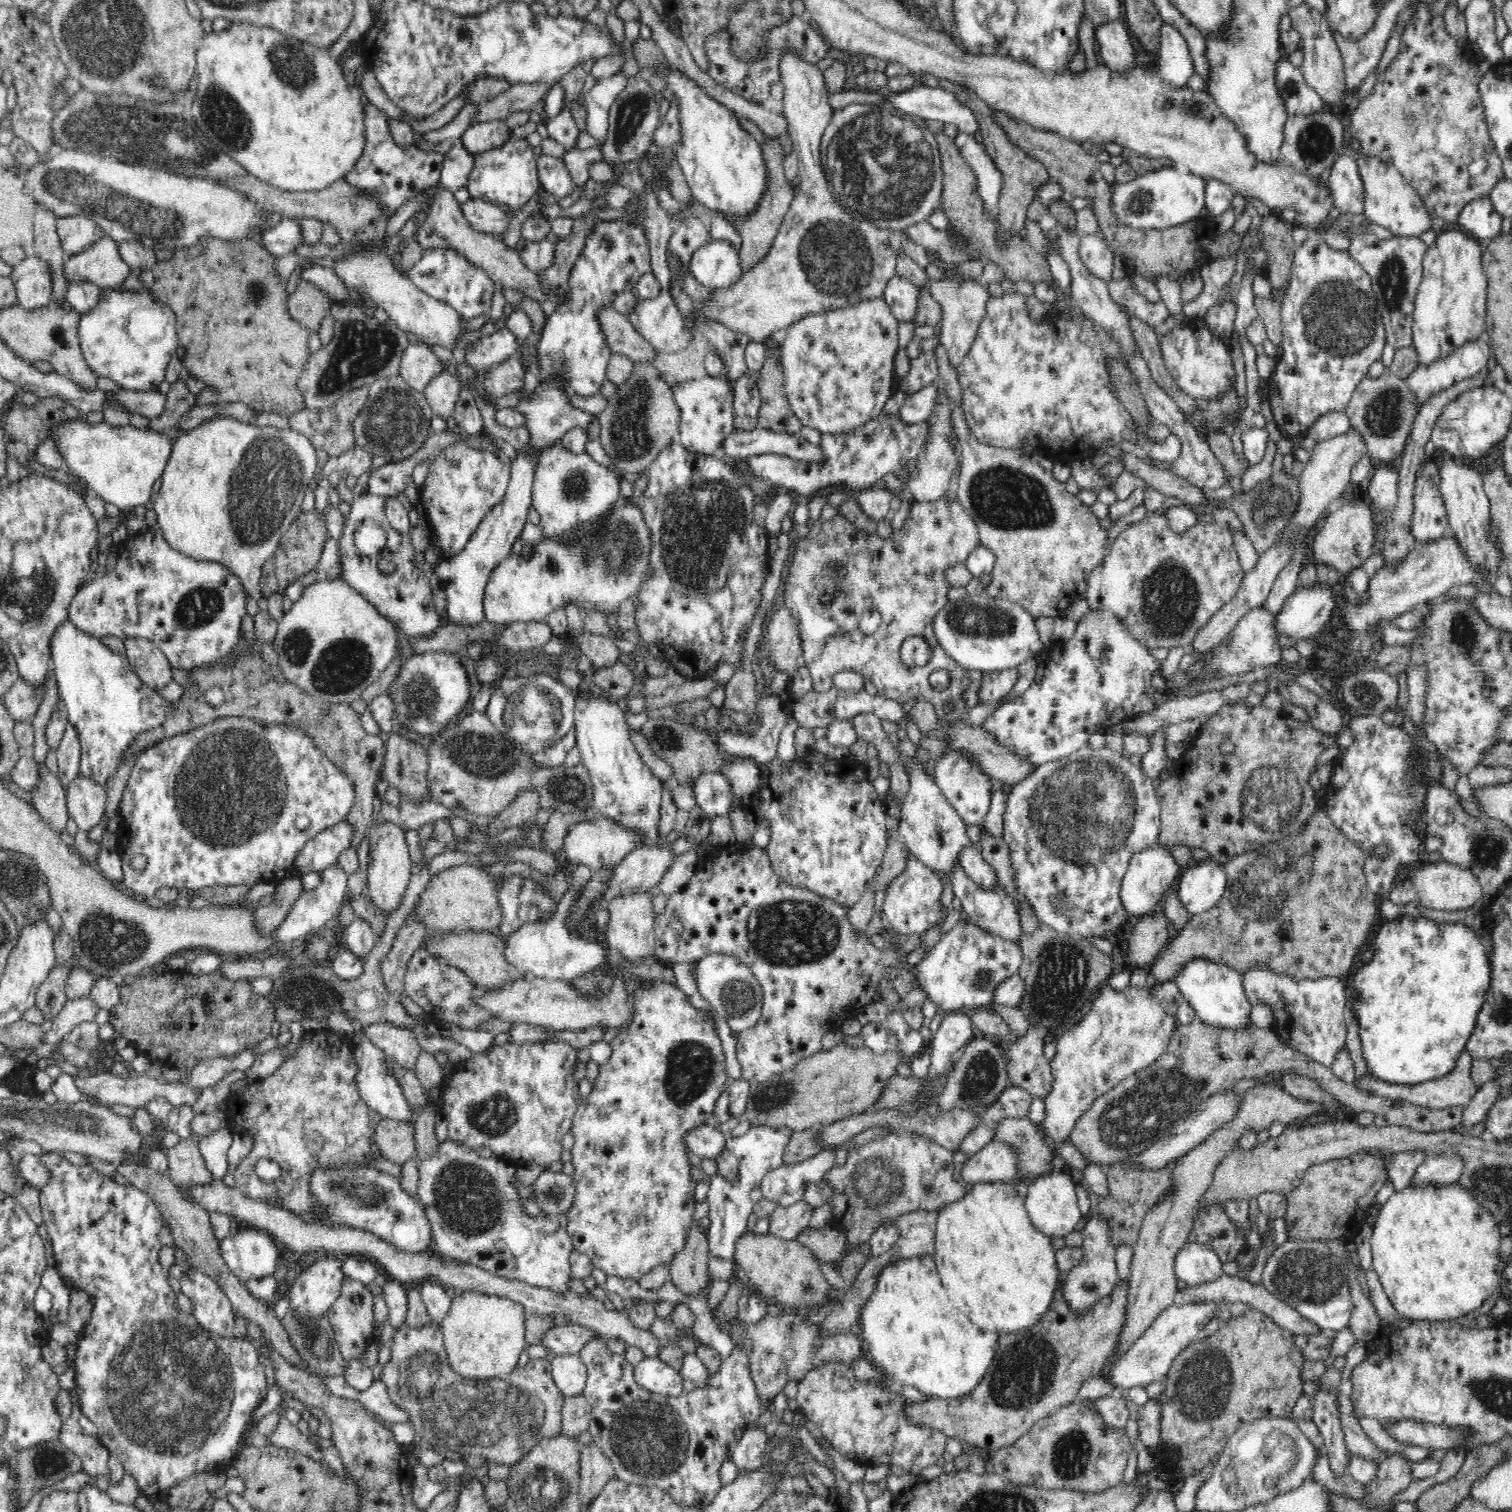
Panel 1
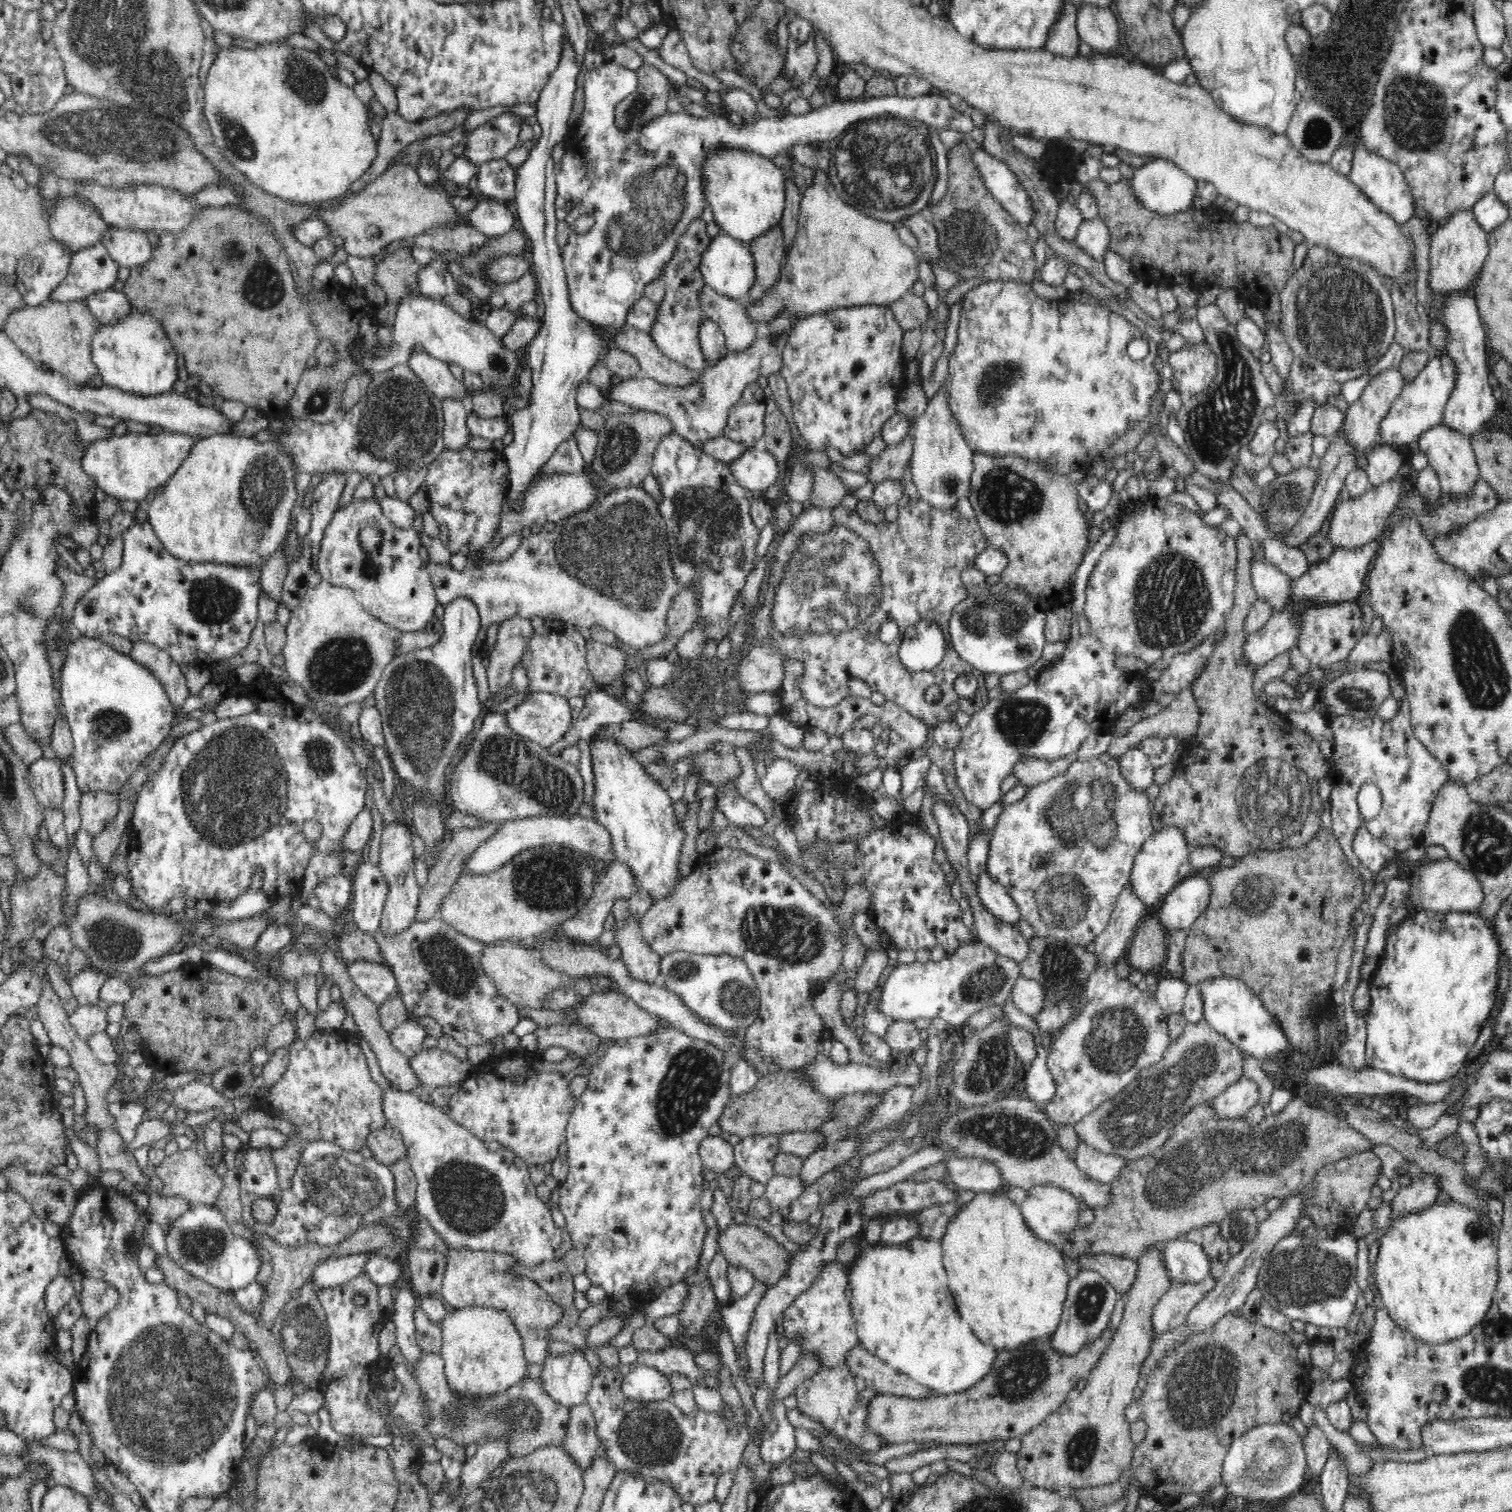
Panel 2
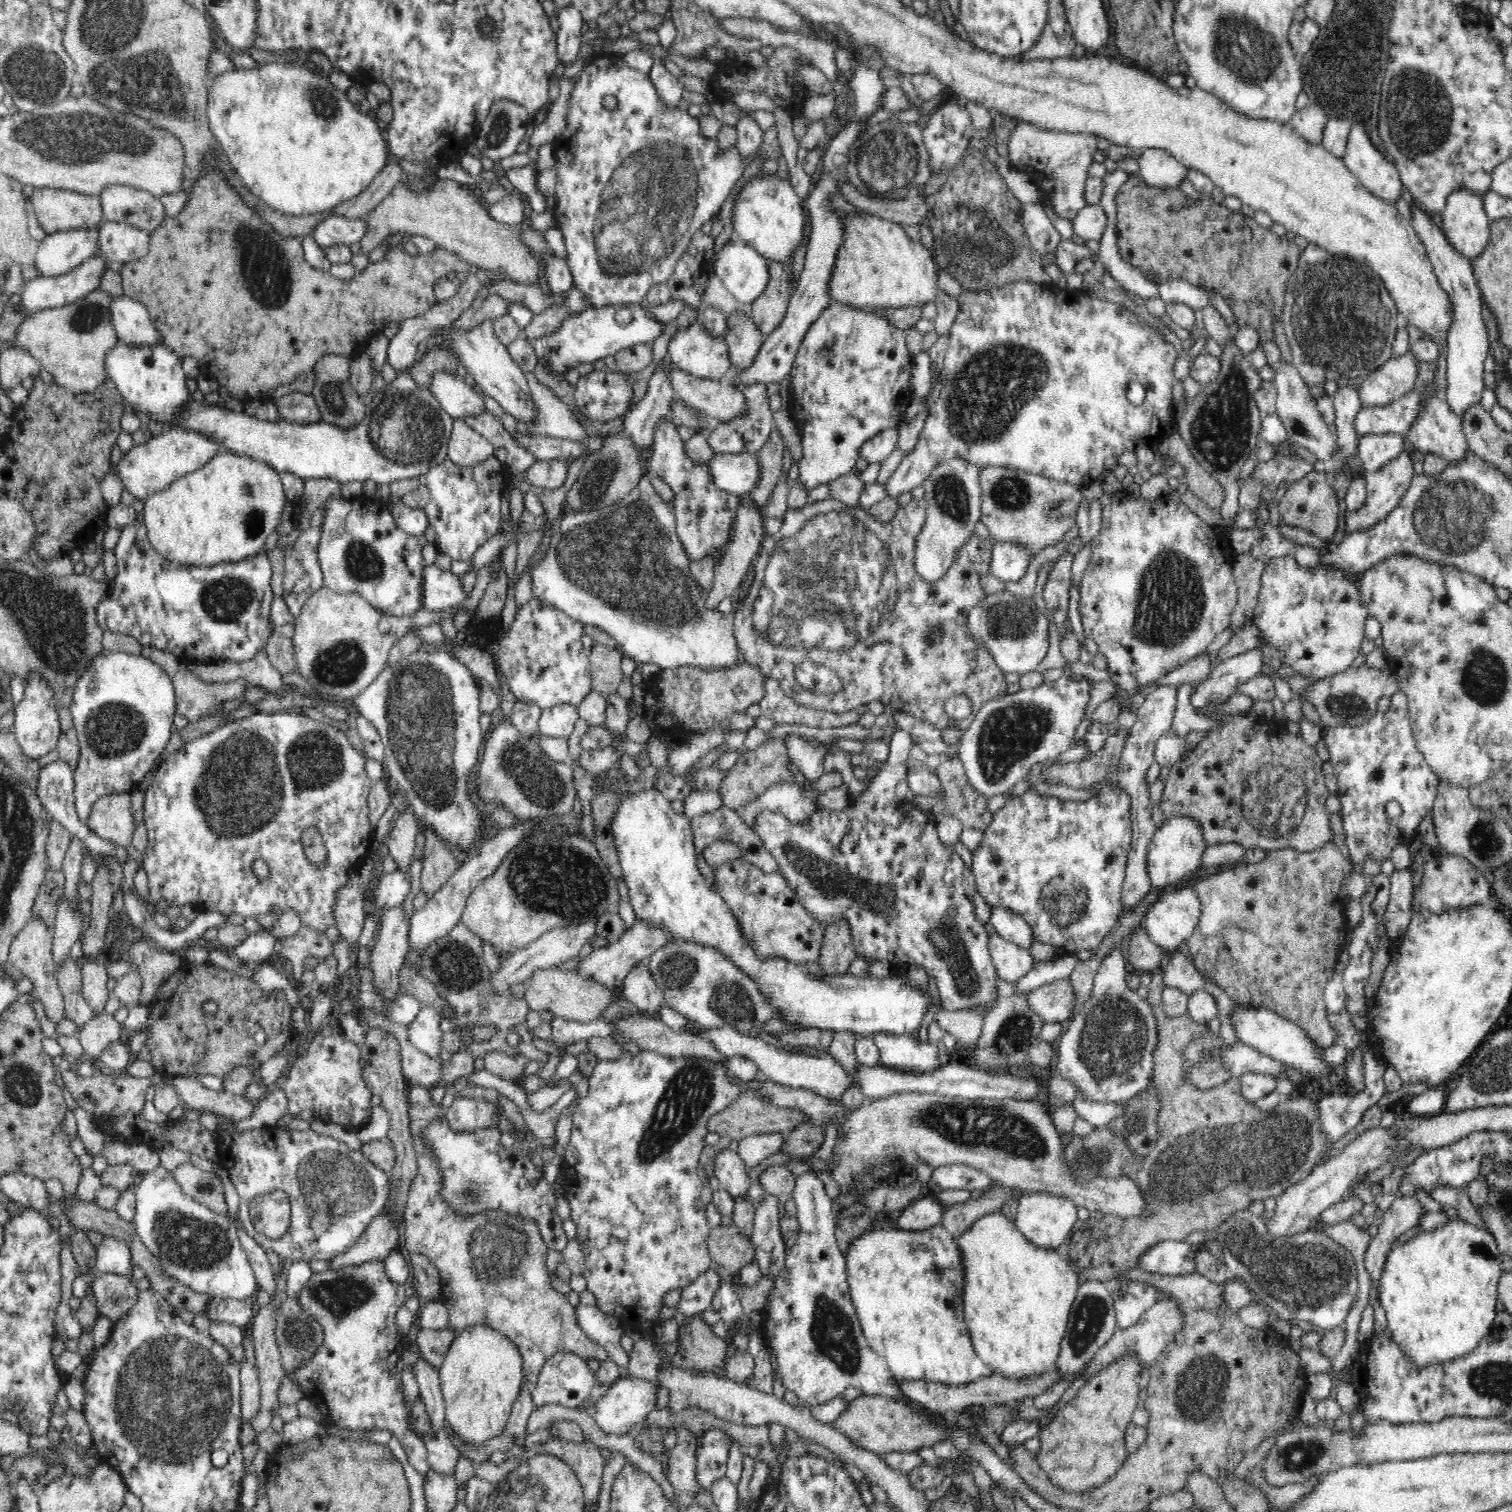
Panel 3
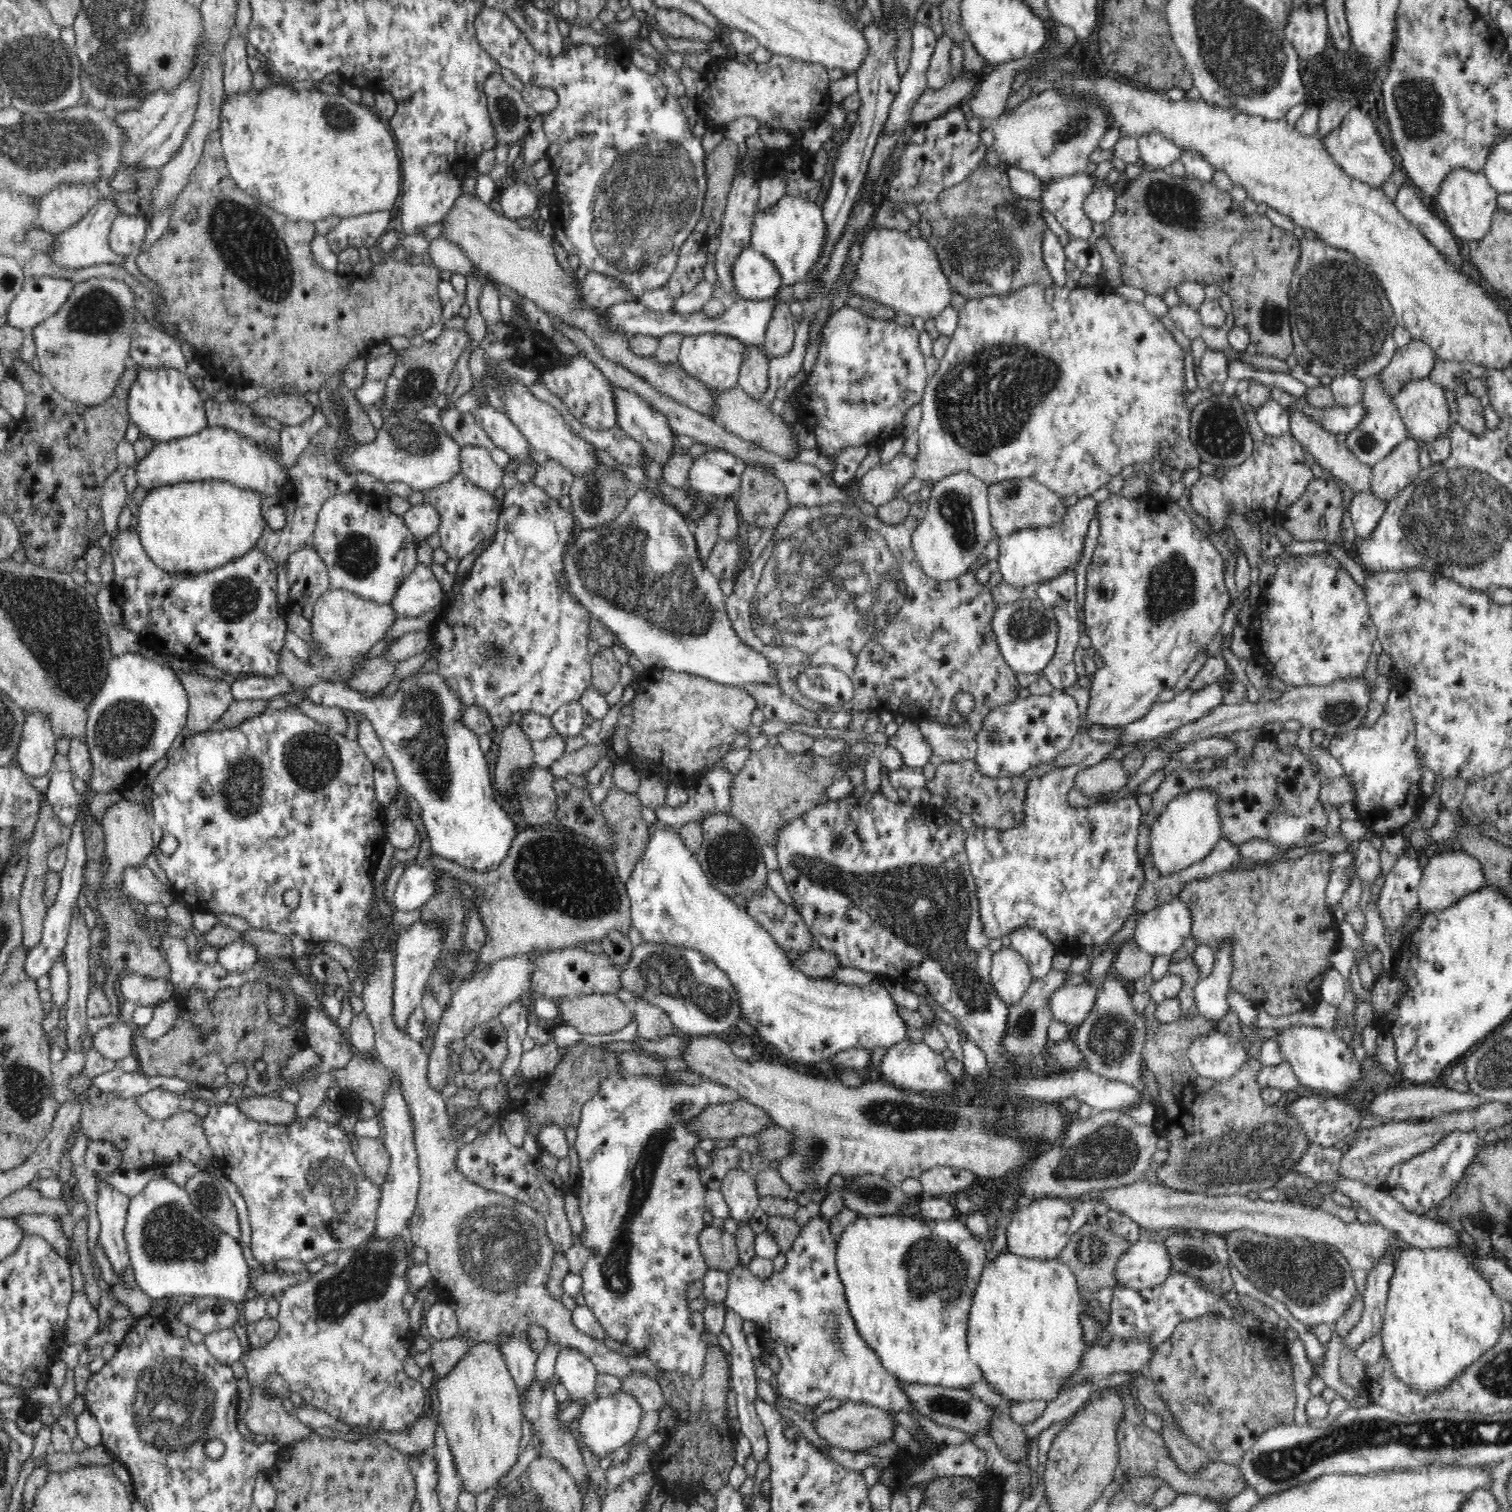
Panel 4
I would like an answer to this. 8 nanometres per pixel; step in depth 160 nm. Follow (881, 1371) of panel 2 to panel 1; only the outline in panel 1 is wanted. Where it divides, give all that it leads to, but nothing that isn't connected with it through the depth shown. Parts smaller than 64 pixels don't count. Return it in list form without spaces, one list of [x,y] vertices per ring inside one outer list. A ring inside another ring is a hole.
[[[783,1309],[782,1316],[771,1317],[764,1314],[761,1316],[758,1322],[753,1323],[750,1328],[740,1328],[736,1322],[734,1322],[734,1328],[730,1332],[732,1336],[731,1340],[734,1342],[740,1342],[742,1346],[746,1346],[750,1350],[750,1362],[748,1362],[749,1372],[752,1373],[752,1381],[756,1385],[756,1391],[758,1395],[763,1399],[772,1399],[779,1392],[782,1392],[784,1386],[786,1386],[786,1380],[799,1381],[812,1368],[822,1365],[822,1362],[826,1360],[832,1360],[832,1362],[845,1362],[848,1366],[852,1366],[852,1362],[856,1358],[865,1358],[868,1362],[872,1363],[877,1369],[881,1369],[880,1366],[876,1366],[872,1359],[867,1355],[862,1340],[853,1332],[843,1332],[838,1330],[836,1334],[823,1334],[823,1326],[808,1326],[806,1321],[802,1322],[802,1314],[795,1313],[792,1310]]]

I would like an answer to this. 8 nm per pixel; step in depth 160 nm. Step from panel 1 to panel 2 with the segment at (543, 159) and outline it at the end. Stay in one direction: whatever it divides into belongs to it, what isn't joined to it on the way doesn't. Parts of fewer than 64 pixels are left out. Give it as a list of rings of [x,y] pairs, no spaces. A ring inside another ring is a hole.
[[[604,62],[602,66],[594,70],[588,70],[588,73],[585,74],[585,83],[583,84],[583,89],[585,92],[585,105],[582,112],[582,117],[578,125],[574,129],[571,129],[568,137],[564,138],[563,144],[565,148],[565,154],[562,156],[562,160],[555,169],[556,176],[556,187],[557,194],[560,197],[564,198],[567,203],[574,203],[574,208],[567,212],[565,222],[572,225],[574,221],[578,220],[580,216],[587,214],[588,216],[594,216],[596,219],[596,224],[592,227],[591,230],[584,234],[572,233],[570,238],[568,238],[568,243],[561,248],[562,250],[562,259],[564,268],[566,271],[567,285],[569,290],[569,301],[572,303],[572,309],[575,311],[575,314],[582,322],[588,322],[590,326],[595,326],[597,328],[597,333],[600,334],[611,334],[614,335],[624,324],[627,323],[627,315],[631,310],[631,306],[644,294],[644,288],[648,282],[661,278],[664,274],[665,267],[668,265],[668,262],[672,259],[674,252],[677,250],[678,242],[681,240],[682,234],[687,232],[688,226],[692,223],[697,217],[705,215],[705,210],[709,211],[709,203],[705,201],[705,191],[701,189],[701,179],[702,172],[700,164],[704,162],[704,156],[708,154],[708,150],[716,150],[716,146],[736,146],[743,147],[744,150],[755,151],[756,154],[762,154],[766,158],[773,159],[778,154],[782,152],[787,152],[790,154],[790,148],[796,146],[796,144],[808,145],[808,142],[822,142],[826,143],[836,136],[840,136],[848,126],[854,124],[854,122],[859,122],[865,119],[878,119],[882,116],[892,116],[892,117],[904,117],[912,118],[916,120],[925,122],[930,126],[931,130],[934,130],[936,133],[940,133],[943,130],[957,130],[958,132],[970,132],[975,128],[975,124],[971,119],[971,115],[968,112],[960,113],[956,111],[948,101],[945,93],[938,93],[933,91],[931,94],[922,94],[916,96],[906,97],[904,95],[886,95],[881,97],[868,97],[861,99],[850,99],[848,101],[837,101],[835,100],[830,105],[824,105],[819,109],[808,111],[805,115],[792,115],[787,114],[785,117],[780,118],[759,118],[756,122],[746,125],[742,123],[740,125],[732,124],[728,122],[726,116],[717,114],[710,115],[708,117],[694,117],[687,113],[686,110],[679,113],[670,113],[666,111],[666,114],[656,117],[654,120],[650,121],[648,124],[640,127],[639,129],[632,129],[631,131],[624,131],[618,129],[618,125],[614,123],[614,112],[616,105],[626,98],[630,93],[636,90],[638,86],[638,77],[636,77],[636,71],[630,70],[622,65]]]

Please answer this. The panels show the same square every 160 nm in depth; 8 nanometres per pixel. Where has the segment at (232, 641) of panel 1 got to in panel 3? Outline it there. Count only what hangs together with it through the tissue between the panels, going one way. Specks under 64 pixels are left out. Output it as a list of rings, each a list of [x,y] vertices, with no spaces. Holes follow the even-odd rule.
[[[136,521],[121,530],[119,541],[113,549],[117,562],[117,575],[114,578],[106,578],[108,588],[104,598],[98,602],[96,606],[96,621],[100,628],[111,630],[122,634],[125,637],[133,637],[142,646],[148,645],[159,648],[168,653],[174,654],[181,662],[207,660],[234,660],[237,663],[254,659],[262,648],[265,648],[268,638],[272,636],[272,632],[278,628],[270,625],[270,608],[275,601],[270,586],[270,578],[272,578],[272,567],[270,567],[270,559],[266,552],[258,553],[255,557],[245,558],[243,561],[223,562],[214,566],[188,566],[173,562],[172,560],[164,560],[163,555],[158,554],[152,546],[148,538],[147,528],[144,523]]]

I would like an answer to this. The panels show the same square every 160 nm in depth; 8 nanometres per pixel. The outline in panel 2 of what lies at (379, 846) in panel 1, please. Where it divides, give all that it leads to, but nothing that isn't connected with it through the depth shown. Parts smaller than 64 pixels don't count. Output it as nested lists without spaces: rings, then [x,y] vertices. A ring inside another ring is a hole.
[[[394,822],[384,826],[379,850],[380,872],[384,873],[384,880],[388,881],[388,896],[382,906],[381,921],[379,931],[382,934],[400,934],[402,930],[410,928],[416,918],[416,908],[418,906],[418,882],[414,875],[414,849],[412,848],[411,829],[404,823]]]

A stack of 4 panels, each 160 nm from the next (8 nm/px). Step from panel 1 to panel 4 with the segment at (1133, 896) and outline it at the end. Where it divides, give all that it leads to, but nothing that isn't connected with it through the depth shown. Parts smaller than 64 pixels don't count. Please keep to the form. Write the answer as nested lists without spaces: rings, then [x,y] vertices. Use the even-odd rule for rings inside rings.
[[[1192,790],[1188,794],[1180,794],[1178,798],[1168,806],[1162,814],[1156,818],[1150,828],[1151,853],[1153,863],[1162,875],[1178,873],[1201,860],[1204,860],[1216,846],[1216,842],[1221,839],[1220,817],[1218,817],[1217,803],[1219,798],[1210,790]]]

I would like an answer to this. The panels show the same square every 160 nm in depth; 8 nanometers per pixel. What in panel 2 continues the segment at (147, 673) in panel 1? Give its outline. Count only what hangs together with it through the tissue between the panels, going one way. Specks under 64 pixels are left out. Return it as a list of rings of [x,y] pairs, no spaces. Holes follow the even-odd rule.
[[[134,642],[130,655],[137,664],[144,666],[161,683],[170,703],[176,710],[181,711],[185,701],[191,696],[187,678],[184,678],[180,666],[165,650],[149,642]]]

